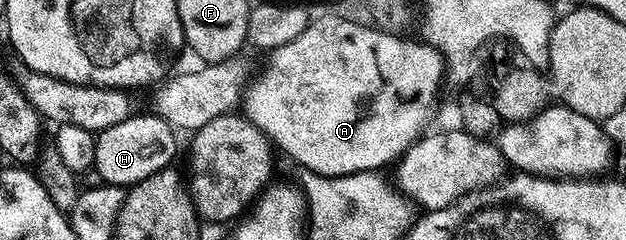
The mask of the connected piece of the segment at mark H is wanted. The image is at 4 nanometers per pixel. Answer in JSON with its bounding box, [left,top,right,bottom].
[93,115,176,187]

